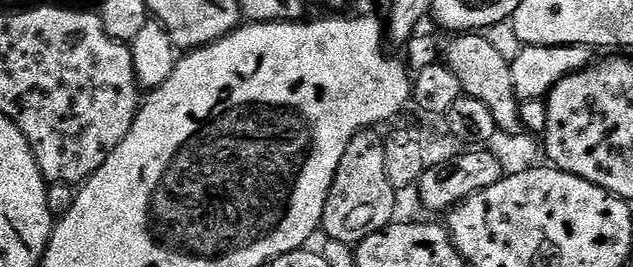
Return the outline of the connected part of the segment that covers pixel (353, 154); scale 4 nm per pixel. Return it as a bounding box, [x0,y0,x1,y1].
[320,130,395,246]

